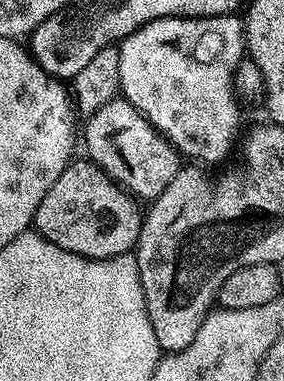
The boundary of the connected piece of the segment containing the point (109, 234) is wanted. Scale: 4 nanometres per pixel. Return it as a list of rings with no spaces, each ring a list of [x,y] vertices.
[[[89,158],[78,159],[71,159],[64,174],[60,174],[60,178],[56,178],[56,182],[52,182],[52,190],[48,190],[48,194],[44,194],[44,202],[40,202],[34,215],[33,227],[45,240],[60,246],[60,250],[80,254],[89,260],[107,260],[113,256],[133,253],[142,229],[143,213],[140,210],[138,212],[137,206],[139,207],[139,205],[130,193],[123,192],[111,180],[107,172],[98,167],[93,160]]]

